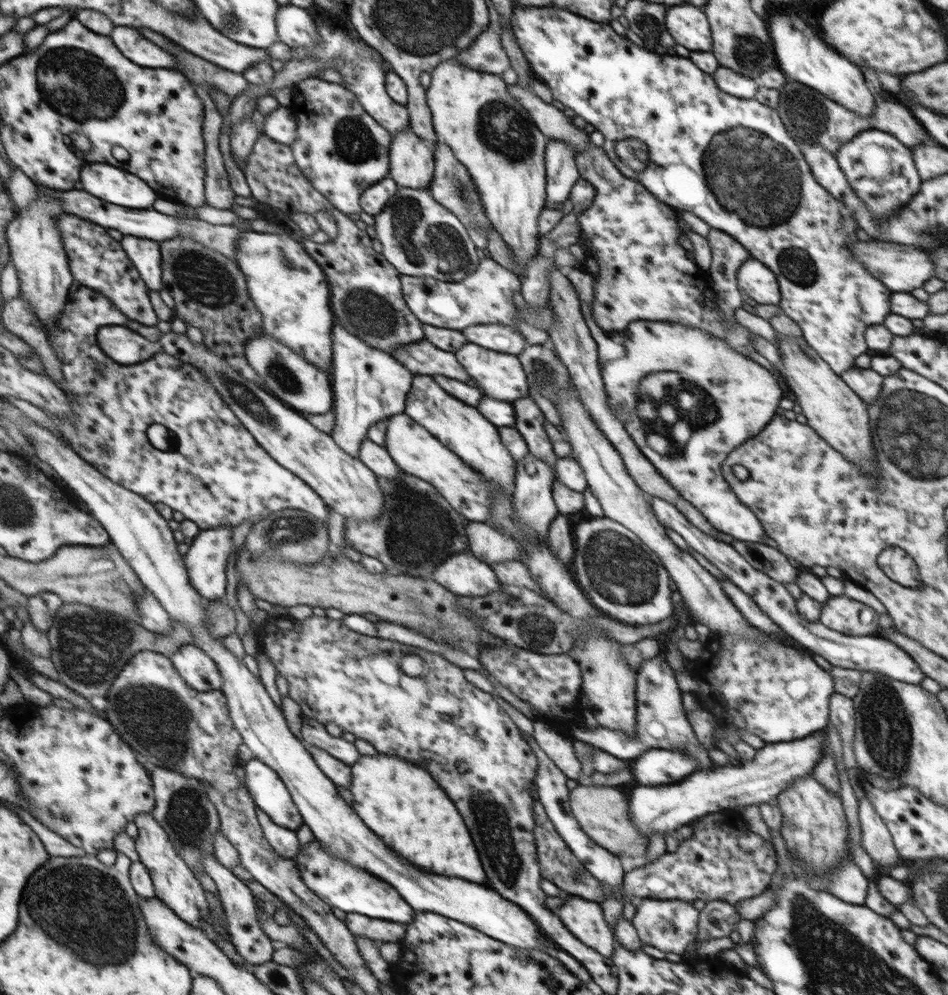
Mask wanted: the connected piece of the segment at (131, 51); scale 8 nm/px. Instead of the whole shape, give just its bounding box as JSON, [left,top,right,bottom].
[109,26,184,72]

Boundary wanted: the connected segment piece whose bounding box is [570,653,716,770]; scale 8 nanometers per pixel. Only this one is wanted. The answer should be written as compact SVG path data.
M660 653L654 659L644 660L636 673L636 736L628 736L623 732L600 726L595 729L587 729L578 725L573 726L570 734L573 732L575 739L582 740L627 763L640 757L648 749L662 748L687 752L689 756L696 759L697 770L716 767L708 755L708 749L698 740L687 719L686 710L683 707L683 693L678 687L674 670L666 662L666 654Z

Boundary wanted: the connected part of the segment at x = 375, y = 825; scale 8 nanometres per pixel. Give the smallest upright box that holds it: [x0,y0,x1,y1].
[349,753,487,884]

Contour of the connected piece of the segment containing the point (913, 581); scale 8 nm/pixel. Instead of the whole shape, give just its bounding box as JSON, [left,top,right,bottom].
[877,548,920,589]

